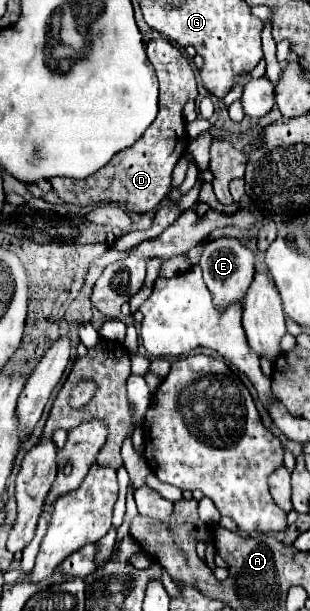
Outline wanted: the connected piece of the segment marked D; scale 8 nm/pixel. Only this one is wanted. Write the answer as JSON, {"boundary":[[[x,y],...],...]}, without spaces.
{"boundary":[[[159,36],[147,44],[147,58],[155,68],[159,80],[159,114],[145,130],[145,134],[129,148],[115,154],[97,174],[85,180],[73,178],[49,178],[55,194],[73,206],[99,206],[99,204],[113,204],[135,214],[143,214],[155,210],[159,202],[171,194],[171,172],[181,158],[183,150],[187,148],[187,132],[185,132],[185,118],[183,106],[187,100],[197,96],[197,82],[195,74],[187,62],[187,58],[177,50],[167,38]]]}

